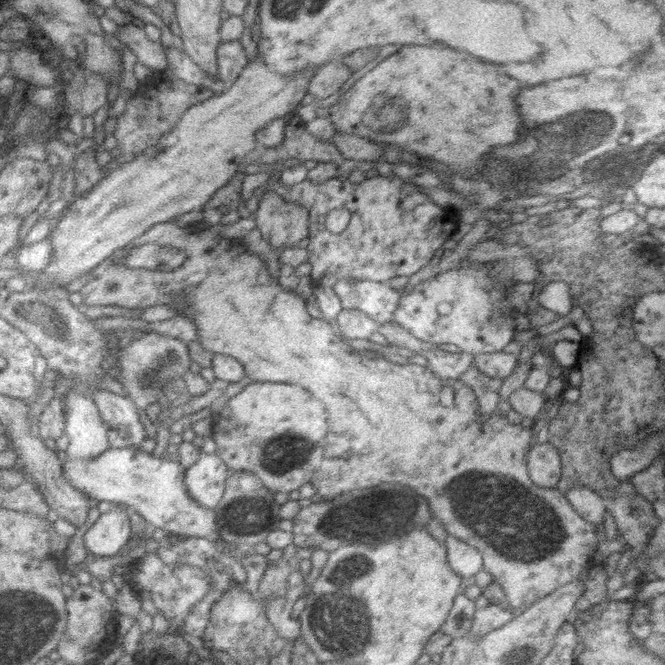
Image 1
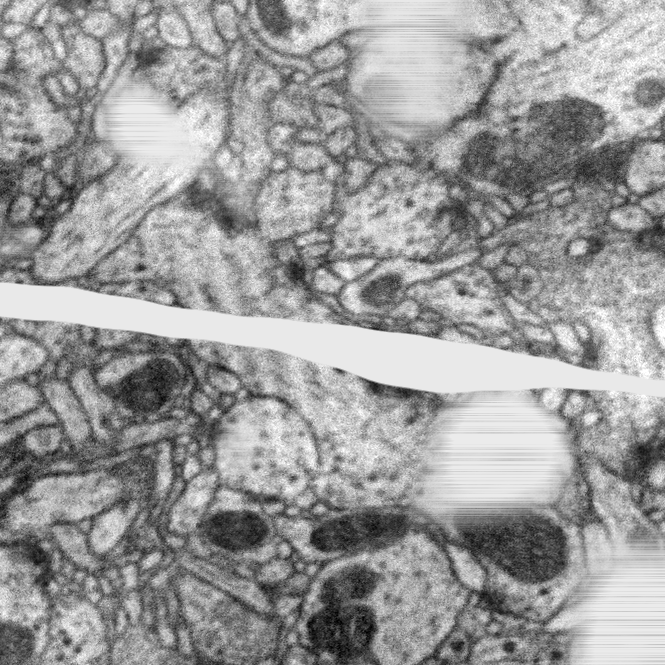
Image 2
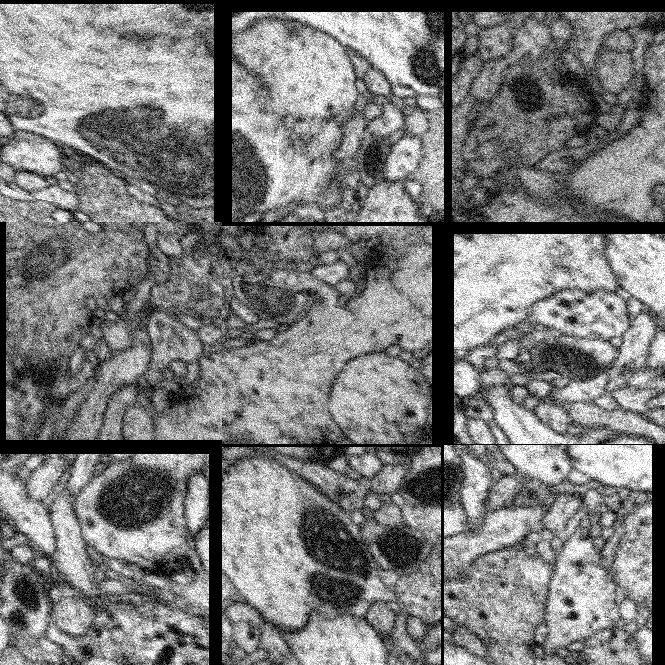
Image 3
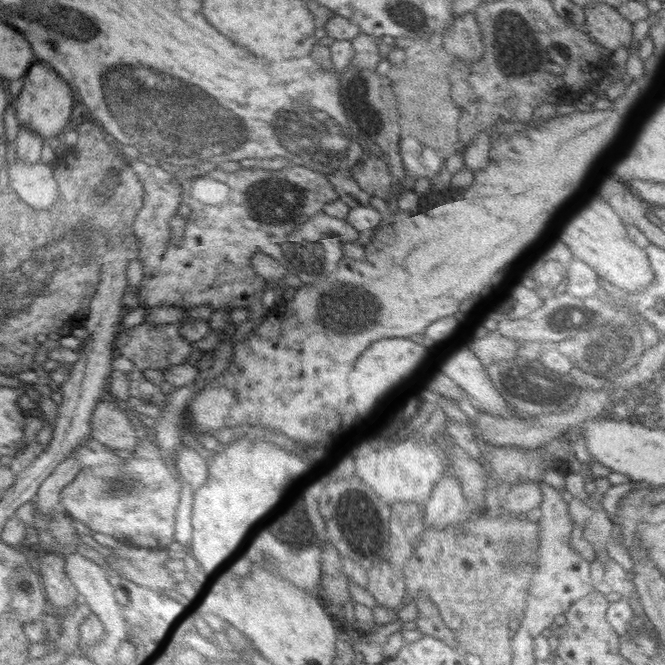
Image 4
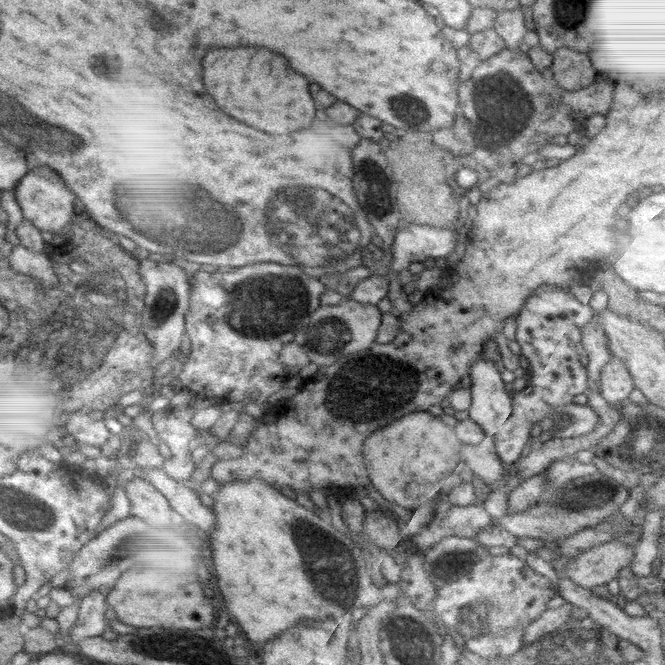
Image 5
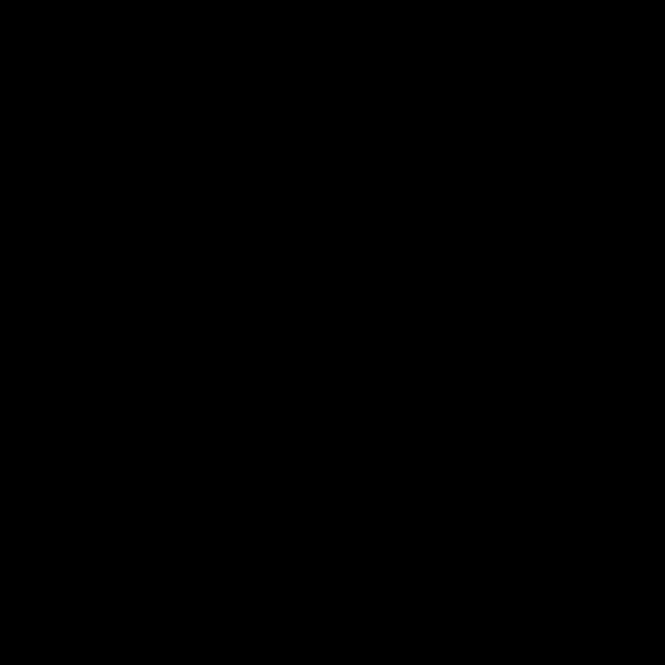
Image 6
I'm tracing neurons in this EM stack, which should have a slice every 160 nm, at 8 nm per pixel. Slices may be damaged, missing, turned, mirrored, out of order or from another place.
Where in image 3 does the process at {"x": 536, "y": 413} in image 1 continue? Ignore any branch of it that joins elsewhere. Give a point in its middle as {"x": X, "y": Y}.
{"x": 111, "y": 435}

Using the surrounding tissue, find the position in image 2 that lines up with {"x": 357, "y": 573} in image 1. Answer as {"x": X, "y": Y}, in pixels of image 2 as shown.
{"x": 359, "y": 587}

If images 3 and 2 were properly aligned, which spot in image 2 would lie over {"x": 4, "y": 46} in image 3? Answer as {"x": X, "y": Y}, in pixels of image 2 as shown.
{"x": 653, "y": 23}

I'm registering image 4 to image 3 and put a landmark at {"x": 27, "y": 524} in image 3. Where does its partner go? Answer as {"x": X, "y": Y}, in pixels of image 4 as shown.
{"x": 13, "y": 503}

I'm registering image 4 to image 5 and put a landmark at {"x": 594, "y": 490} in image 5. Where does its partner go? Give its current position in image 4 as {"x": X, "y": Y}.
{"x": 555, "y": 383}

